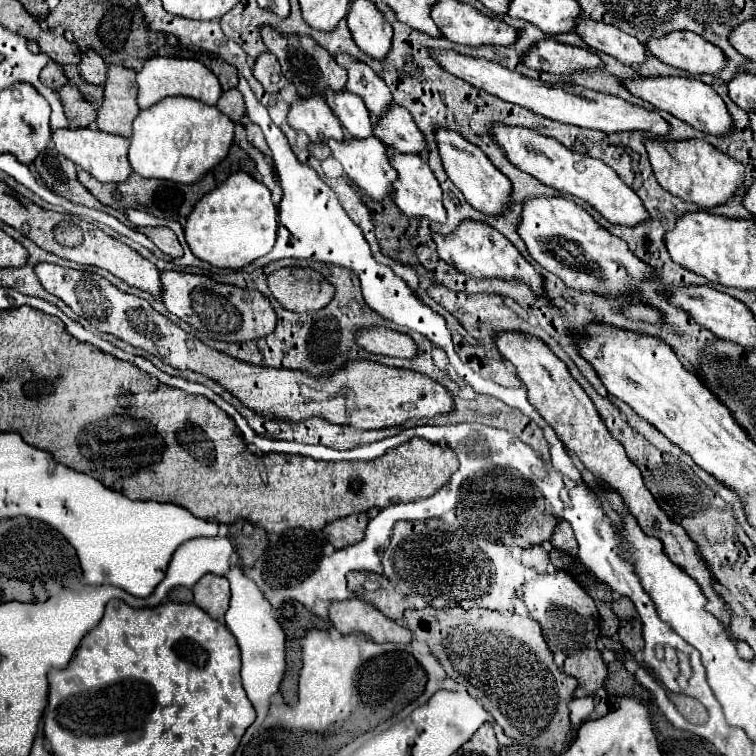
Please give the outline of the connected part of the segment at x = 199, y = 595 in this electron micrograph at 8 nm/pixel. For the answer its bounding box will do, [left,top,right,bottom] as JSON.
[193,574,229,620]

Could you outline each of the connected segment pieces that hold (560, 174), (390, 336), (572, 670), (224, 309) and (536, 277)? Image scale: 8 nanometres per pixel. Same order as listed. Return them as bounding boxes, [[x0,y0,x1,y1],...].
[[489,124,649,226],[357,328,417,358],[563,648,607,696],[159,270,277,342],[435,222,547,298]]

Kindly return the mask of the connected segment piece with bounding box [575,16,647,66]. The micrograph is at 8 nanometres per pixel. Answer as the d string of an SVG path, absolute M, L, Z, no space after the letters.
M581 16L575 32L593 50L605 52L605 54L617 58L619 62L623 62L627 66L641 66L647 60L645 46L635 36L629 36L623 30L615 28L615 26L595 22L587 16Z

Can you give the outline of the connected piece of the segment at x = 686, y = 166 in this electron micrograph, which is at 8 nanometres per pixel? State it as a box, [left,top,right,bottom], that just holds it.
[645,140,745,208]

